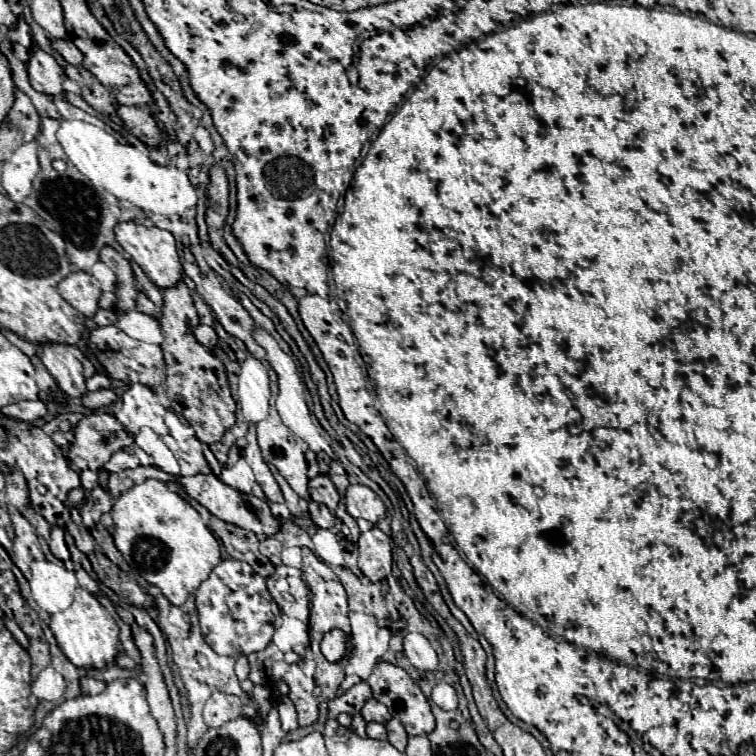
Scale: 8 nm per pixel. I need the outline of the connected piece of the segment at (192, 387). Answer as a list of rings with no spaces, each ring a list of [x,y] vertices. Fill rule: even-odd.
[[[179,280],[177,286],[165,288],[163,298],[165,306],[159,324],[165,338],[161,348],[167,362],[167,398],[171,408],[177,414],[183,414],[185,420],[193,426],[195,436],[201,442],[219,442],[221,436],[235,424],[235,400],[231,398],[225,366],[193,338],[193,330],[199,326],[199,318],[191,300],[191,290],[185,286],[185,282]]]

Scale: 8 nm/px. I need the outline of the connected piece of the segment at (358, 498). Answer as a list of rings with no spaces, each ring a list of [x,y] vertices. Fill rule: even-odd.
[[[355,484],[355,486],[347,488],[345,504],[347,504],[347,512],[353,518],[365,518],[373,524],[383,520],[385,512],[387,512],[381,498],[371,488],[361,486],[361,484]]]

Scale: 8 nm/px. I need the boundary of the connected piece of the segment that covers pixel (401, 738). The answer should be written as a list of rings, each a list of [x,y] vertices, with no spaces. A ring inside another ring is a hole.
[[[393,718],[393,720],[389,720],[385,726],[387,726],[387,732],[389,732],[389,742],[391,742],[399,752],[405,752],[405,746],[407,746],[409,736],[407,736],[403,724]]]

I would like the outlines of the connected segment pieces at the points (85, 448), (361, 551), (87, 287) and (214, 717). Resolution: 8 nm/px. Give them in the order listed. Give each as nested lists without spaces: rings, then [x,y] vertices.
[[[93,412],[75,426],[75,440],[71,452],[83,458],[89,470],[99,472],[101,466],[117,452],[133,444],[133,434],[107,412]]]
[[[373,526],[363,532],[357,542],[358,567],[371,582],[379,582],[391,574],[391,540],[389,536]]]
[[[71,272],[59,282],[57,290],[77,312],[87,318],[91,318],[99,308],[97,302],[101,296],[101,284],[87,272]]]
[[[213,692],[211,698],[205,704],[203,710],[203,718],[207,726],[223,726],[225,722],[237,718],[241,714],[241,698],[231,696],[231,694],[223,694],[223,692]]]

